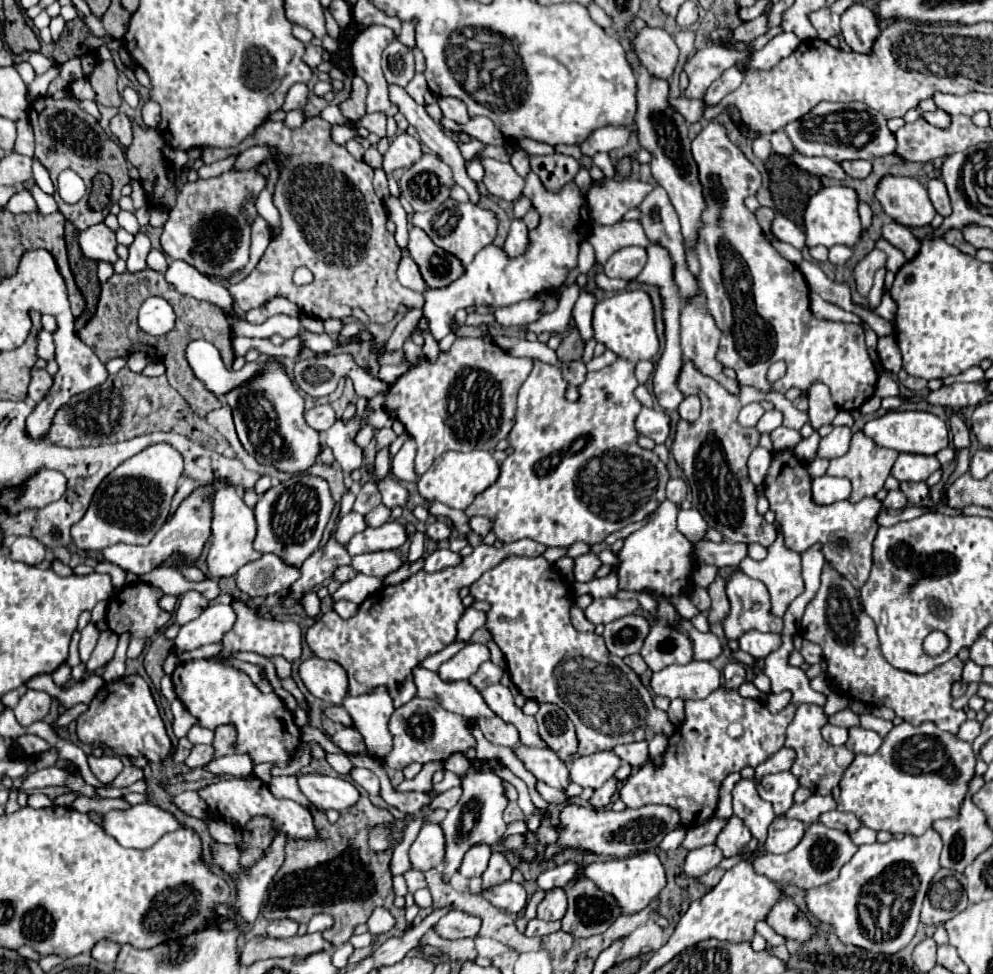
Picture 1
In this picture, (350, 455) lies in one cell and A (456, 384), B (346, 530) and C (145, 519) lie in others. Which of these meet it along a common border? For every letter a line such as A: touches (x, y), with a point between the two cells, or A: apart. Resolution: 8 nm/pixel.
A: touches (389, 415)
B: apart
C: apart

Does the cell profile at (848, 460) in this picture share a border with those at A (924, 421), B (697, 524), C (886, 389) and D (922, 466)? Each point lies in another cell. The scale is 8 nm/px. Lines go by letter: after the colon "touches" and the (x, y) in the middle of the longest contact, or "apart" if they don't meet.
A: touches (877, 444)
B: apart
C: apart
D: touches (893, 463)

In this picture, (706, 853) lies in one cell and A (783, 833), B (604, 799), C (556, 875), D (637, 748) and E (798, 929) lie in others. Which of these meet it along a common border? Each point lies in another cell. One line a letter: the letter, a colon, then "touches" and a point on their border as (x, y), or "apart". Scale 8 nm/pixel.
A: apart
B: apart
C: apart
D: apart
E: apart

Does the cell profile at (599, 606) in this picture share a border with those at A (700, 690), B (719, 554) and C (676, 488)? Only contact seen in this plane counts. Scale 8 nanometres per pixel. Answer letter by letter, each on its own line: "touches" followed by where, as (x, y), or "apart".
A: apart
B: apart
C: apart

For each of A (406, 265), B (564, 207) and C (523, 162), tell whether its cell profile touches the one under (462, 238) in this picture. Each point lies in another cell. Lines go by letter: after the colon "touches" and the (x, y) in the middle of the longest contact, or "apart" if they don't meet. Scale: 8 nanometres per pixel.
A: apart
B: touches (477, 254)
C: apart

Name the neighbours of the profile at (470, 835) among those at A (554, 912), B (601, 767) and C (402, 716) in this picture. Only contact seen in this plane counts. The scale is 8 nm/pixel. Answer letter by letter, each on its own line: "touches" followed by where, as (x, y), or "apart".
A: apart
B: apart
C: touches (452, 754)

